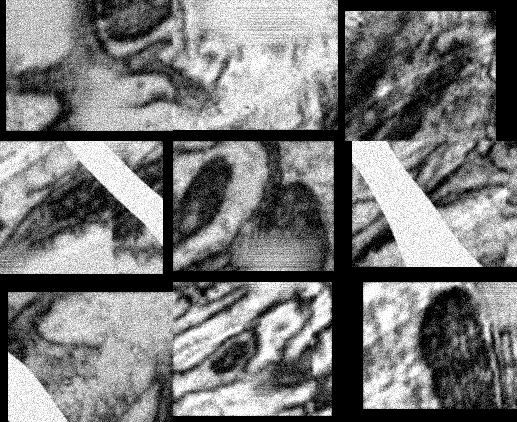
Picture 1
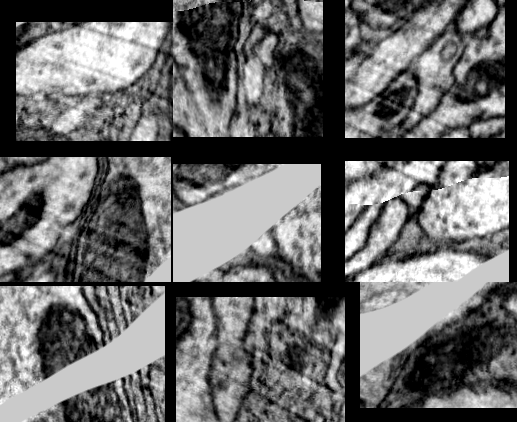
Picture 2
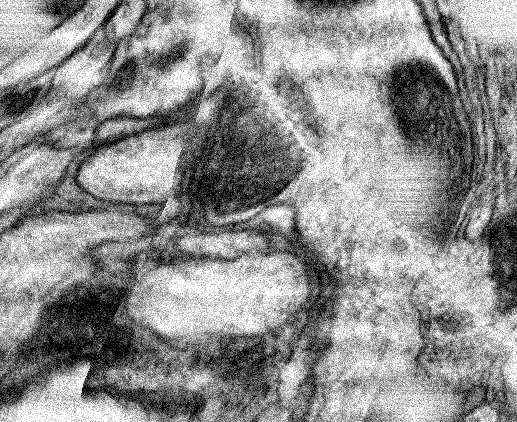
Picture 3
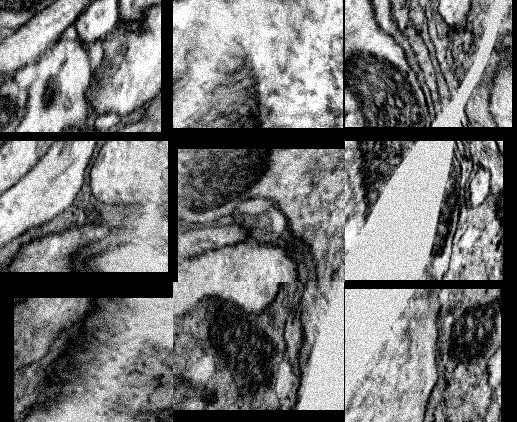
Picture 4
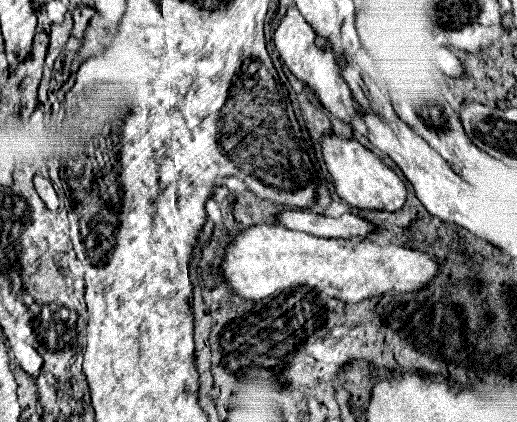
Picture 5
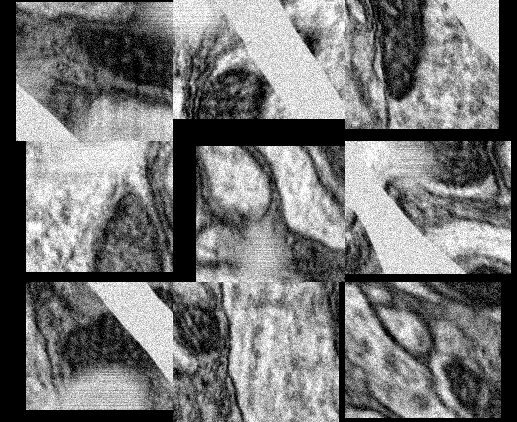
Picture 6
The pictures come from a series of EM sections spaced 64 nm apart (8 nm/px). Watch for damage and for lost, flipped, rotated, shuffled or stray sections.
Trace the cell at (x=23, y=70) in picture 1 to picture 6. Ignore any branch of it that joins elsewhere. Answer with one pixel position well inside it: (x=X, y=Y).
(x=232, y=173)

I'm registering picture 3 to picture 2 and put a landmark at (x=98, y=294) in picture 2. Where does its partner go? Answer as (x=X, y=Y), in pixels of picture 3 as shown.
(x=451, y=40)

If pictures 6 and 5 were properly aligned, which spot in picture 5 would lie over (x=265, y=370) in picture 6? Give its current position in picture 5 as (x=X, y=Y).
(x=120, y=369)

